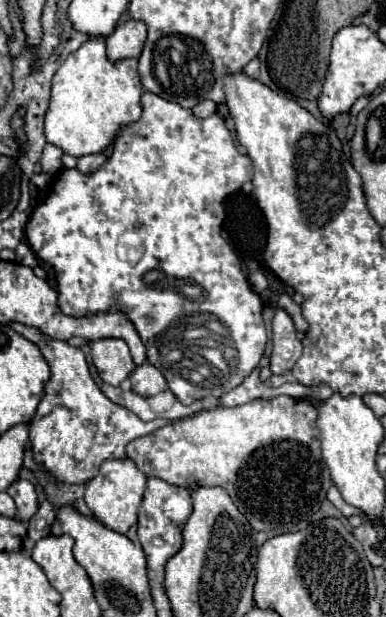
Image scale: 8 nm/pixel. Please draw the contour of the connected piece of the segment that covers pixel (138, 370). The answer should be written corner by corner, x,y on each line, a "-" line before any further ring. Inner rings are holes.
143,363
143,367
135,367
135,371
129,375
129,379
131,379
133,391
141,397
153,397
161,391
167,391
165,377
151,363

